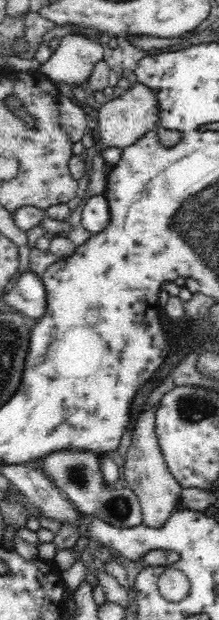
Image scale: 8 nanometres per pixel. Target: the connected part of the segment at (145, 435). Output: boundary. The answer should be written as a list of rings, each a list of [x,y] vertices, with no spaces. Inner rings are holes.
[[[146,404],[139,414],[134,428],[132,428],[132,438],[130,438],[130,446],[126,454],[122,480],[126,487],[138,498],[142,512],[142,522],[152,527],[161,525],[173,514],[176,502],[180,501],[180,494],[183,490],[181,484],[168,471],[166,462],[162,457],[156,435],[156,410],[156,406]]]

